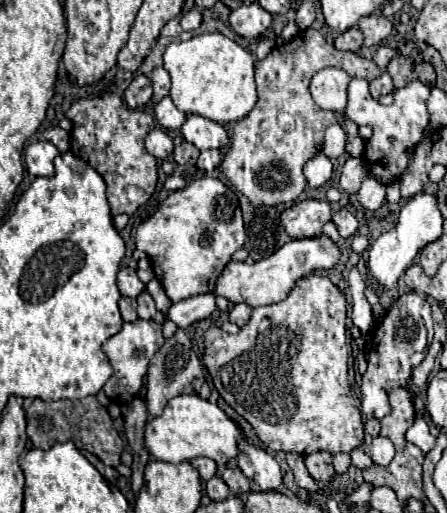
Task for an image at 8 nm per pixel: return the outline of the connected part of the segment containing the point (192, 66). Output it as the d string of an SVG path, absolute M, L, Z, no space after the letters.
M220 32L172 42L164 52L164 68L170 72L170 96L184 114L200 114L218 124L242 120L258 102L254 56Z

